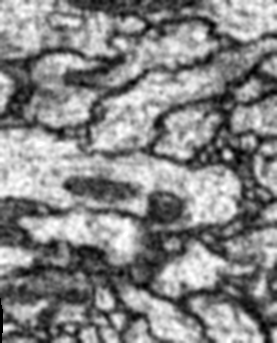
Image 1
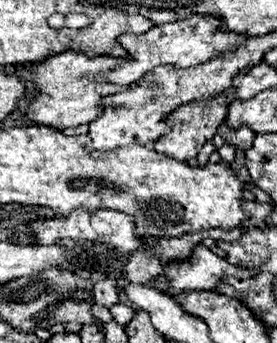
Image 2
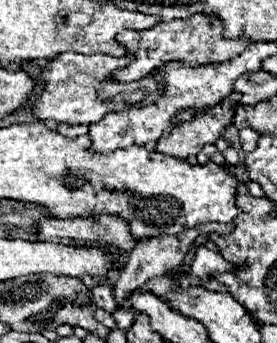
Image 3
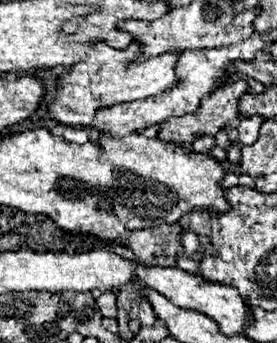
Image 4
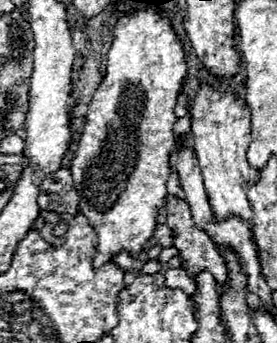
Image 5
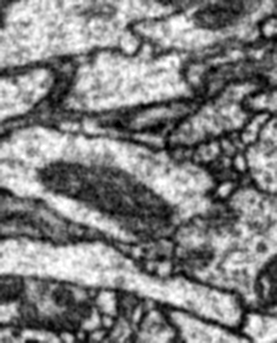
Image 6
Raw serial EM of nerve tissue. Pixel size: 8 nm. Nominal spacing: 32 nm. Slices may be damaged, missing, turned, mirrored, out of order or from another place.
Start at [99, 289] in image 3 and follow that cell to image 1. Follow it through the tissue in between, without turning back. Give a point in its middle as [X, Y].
[105, 299]

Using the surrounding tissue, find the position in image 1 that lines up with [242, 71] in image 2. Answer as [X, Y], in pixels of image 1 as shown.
[240, 78]

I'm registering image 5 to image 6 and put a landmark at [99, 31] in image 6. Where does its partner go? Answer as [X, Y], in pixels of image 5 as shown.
[267, 119]

